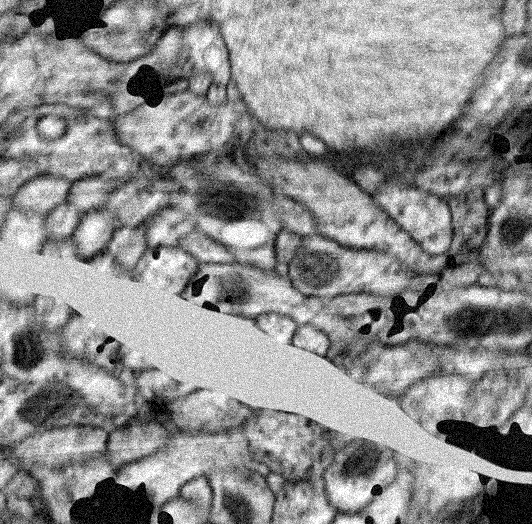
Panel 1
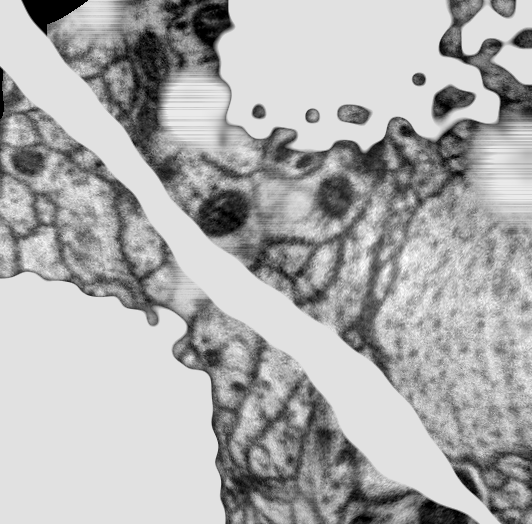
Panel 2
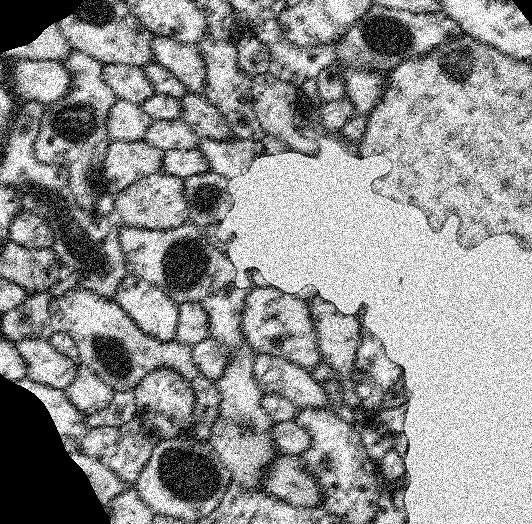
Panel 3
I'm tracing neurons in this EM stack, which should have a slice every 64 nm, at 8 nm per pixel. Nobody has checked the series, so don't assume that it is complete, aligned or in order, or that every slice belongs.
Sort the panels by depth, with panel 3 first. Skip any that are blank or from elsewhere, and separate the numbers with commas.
3, 2, 1

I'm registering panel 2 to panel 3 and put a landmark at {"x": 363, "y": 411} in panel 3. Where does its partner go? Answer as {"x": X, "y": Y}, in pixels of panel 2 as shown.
{"x": 240, "y": 467}

